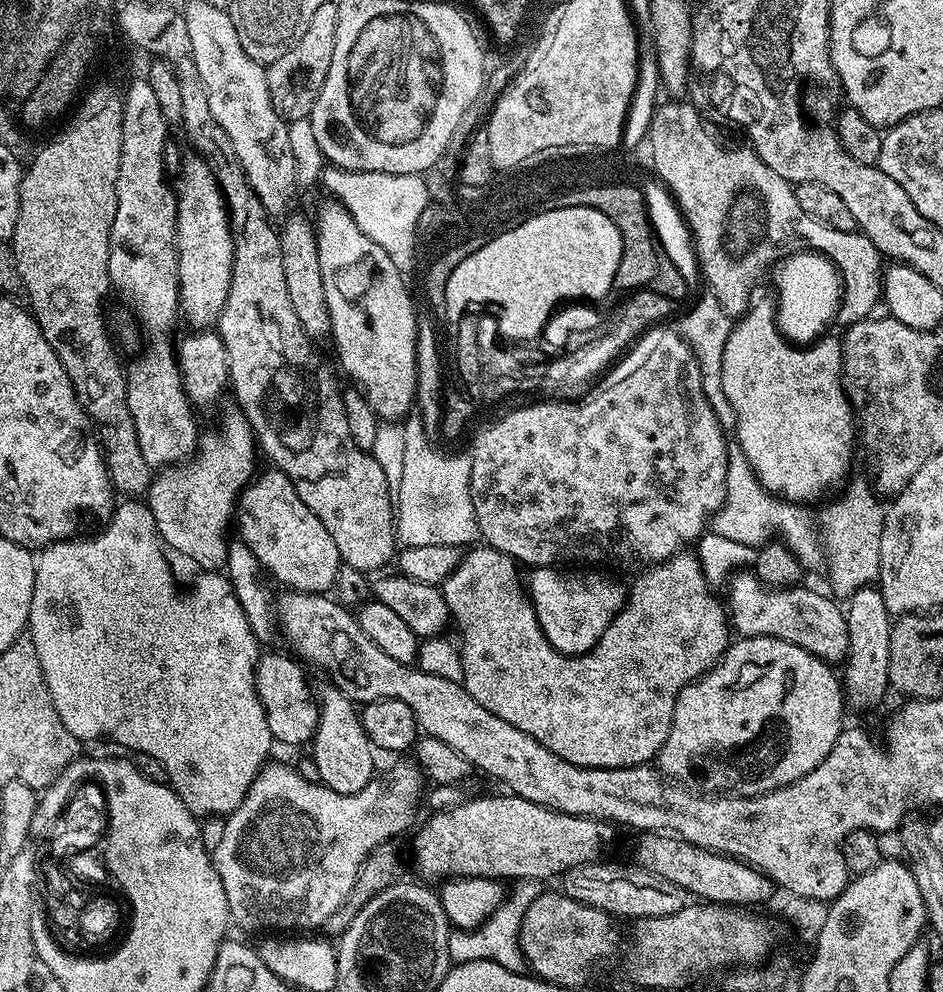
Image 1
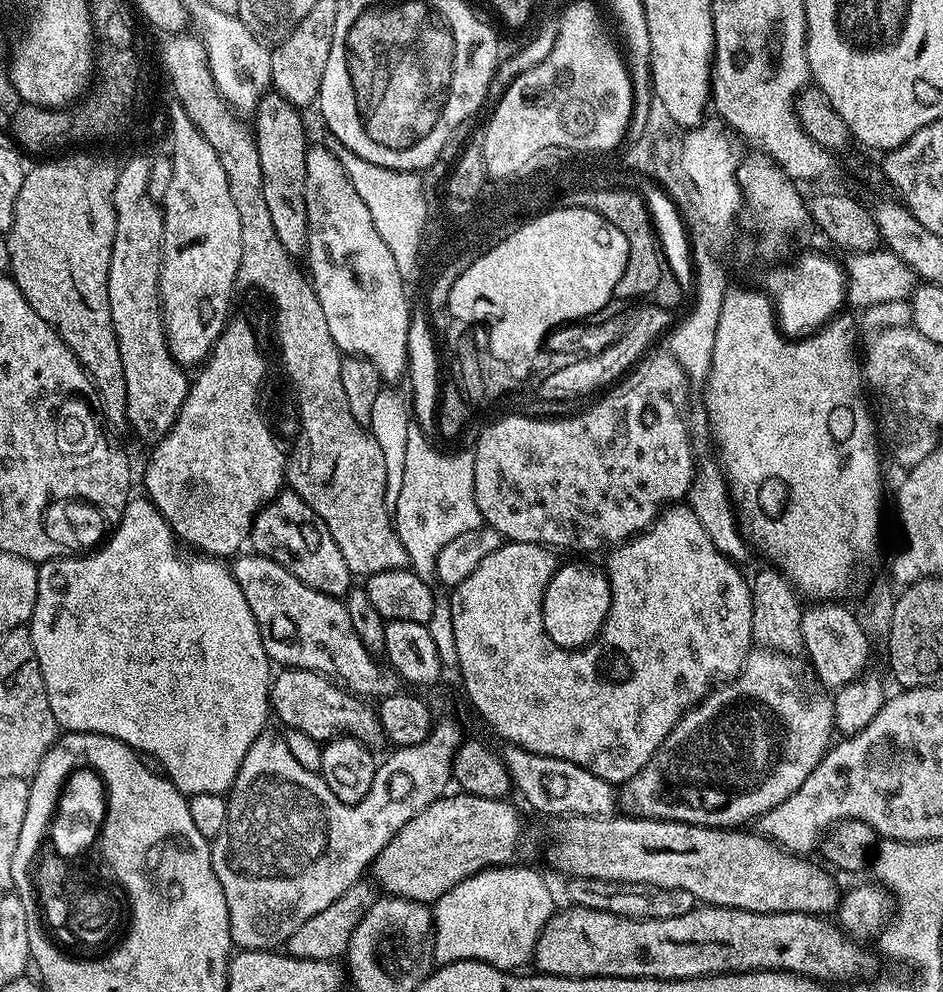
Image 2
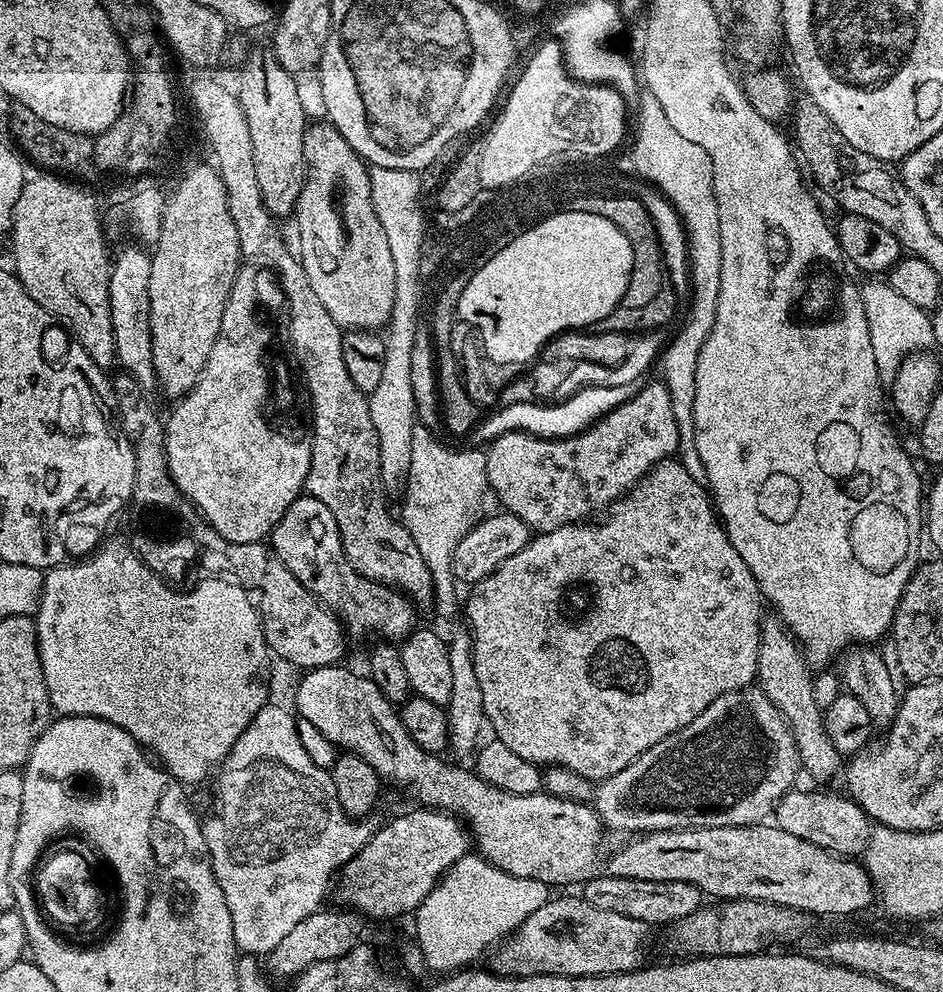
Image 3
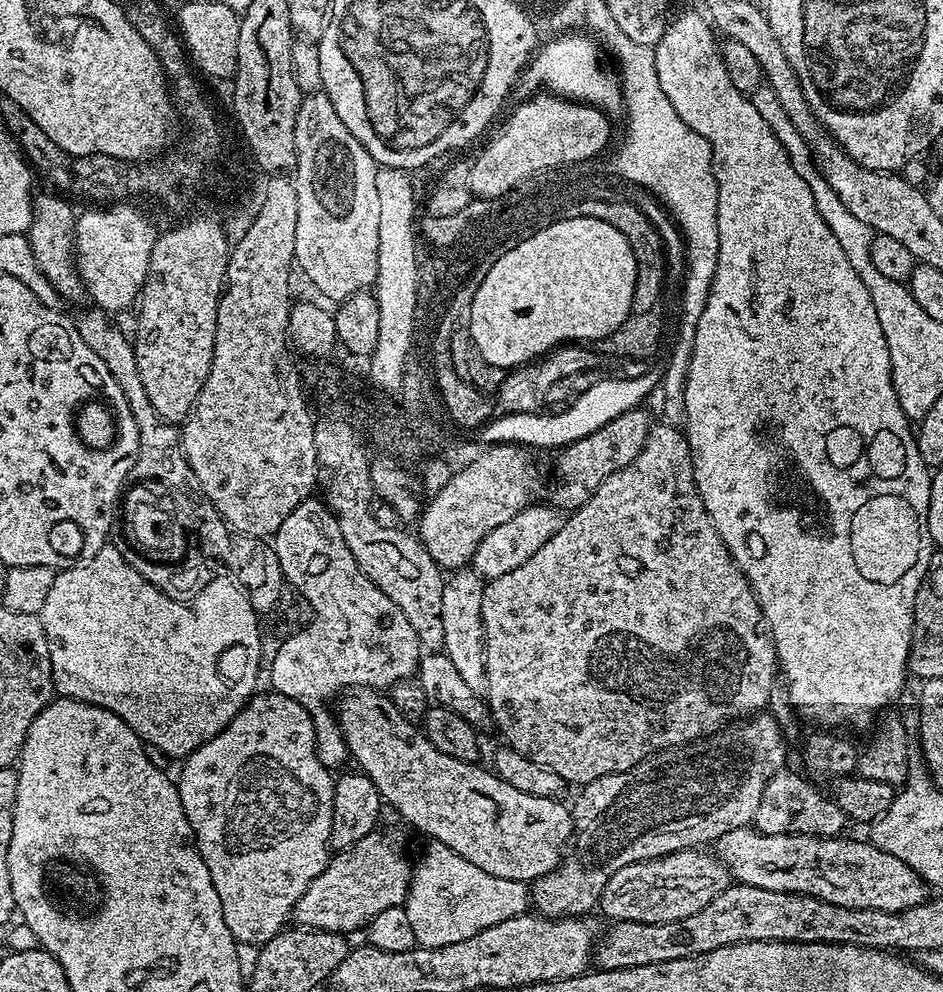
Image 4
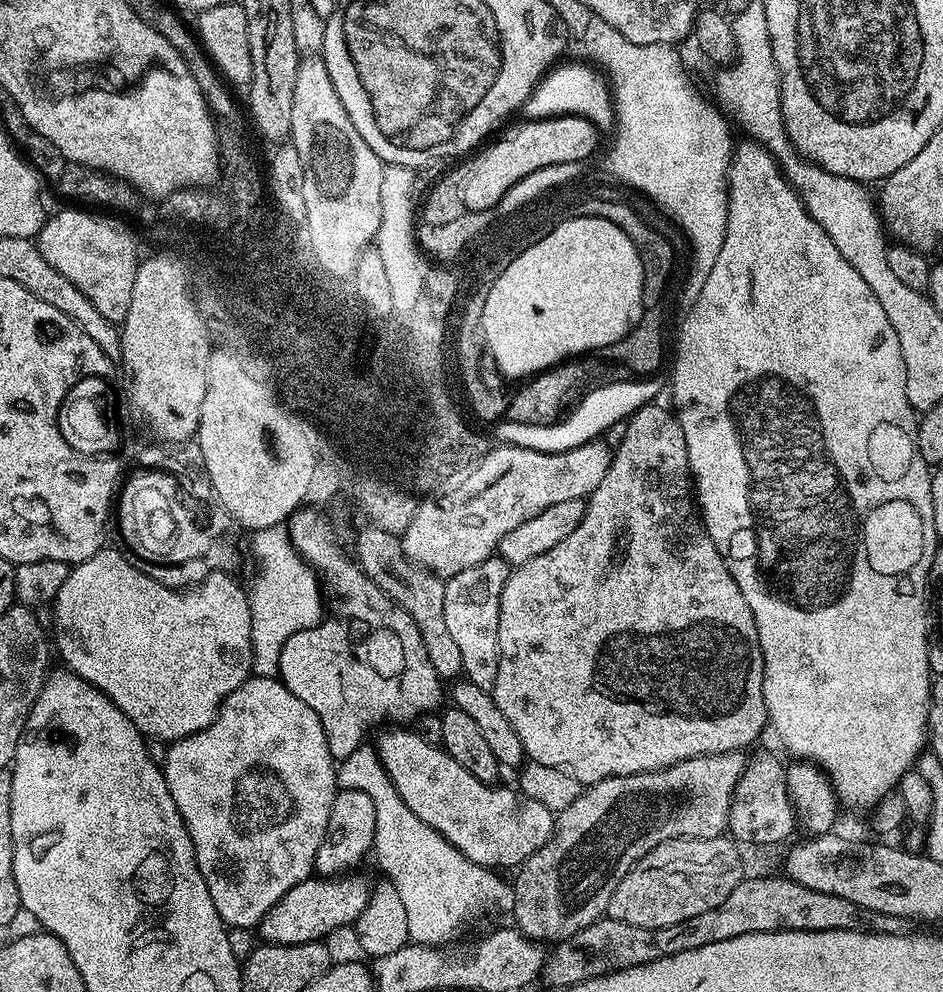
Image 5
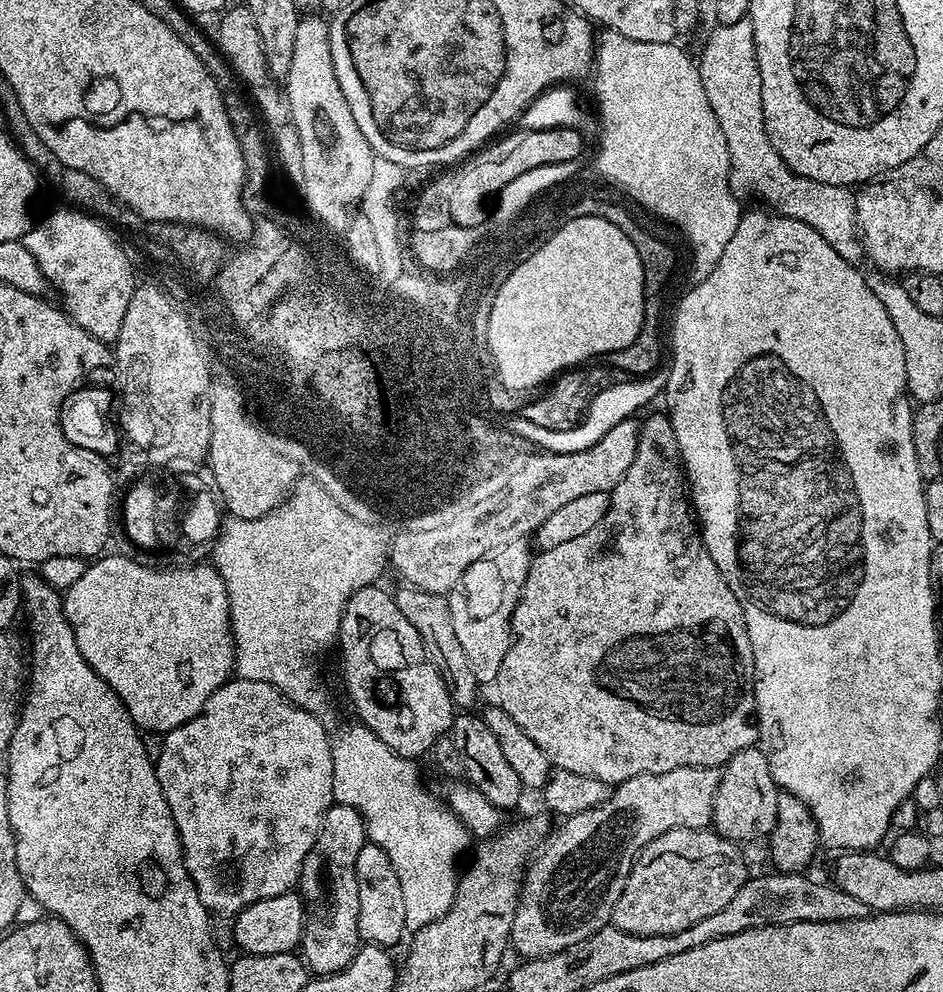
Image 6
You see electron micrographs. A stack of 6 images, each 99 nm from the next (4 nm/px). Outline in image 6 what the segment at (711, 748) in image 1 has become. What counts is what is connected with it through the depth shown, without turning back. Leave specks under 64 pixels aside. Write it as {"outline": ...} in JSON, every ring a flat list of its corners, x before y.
{"outline":[[682,766,678,770,666,770,666,774,638,774,638,778,630,778,626,782,615,785,610,794,610,798,606,798,606,802,602,802,602,806,594,806,594,810,582,810,582,814,574,814,559,821,560,828,564,832,572,832,572,836,576,840,601,840,604,843,604,856,608,861,603,864,600,860,588,856,588,848,584,844,568,844,565,848,551,848,551,843,545,842,540,845,535,856,532,857,525,873,524,885,520,888,520,897,518,898,518,906,514,914,514,926,512,927,512,938,510,941,511,951,517,952,517,957,533,960,534,958,542,958,550,954,558,954,562,950,570,950,570,946,578,946,578,942,586,942,586,938,590,938,590,934,594,934,598,930,609,927,612,919,612,911,618,902,618,898,622,898,622,890,628,881,628,875,632,869,640,851,648,845,654,838,658,838,662,834,666,834,666,830,674,830,675,828,702,828,707,829,712,823,712,811,714,810,714,794,718,790,718,782,720,781,720,768,699,768,698,766]]}

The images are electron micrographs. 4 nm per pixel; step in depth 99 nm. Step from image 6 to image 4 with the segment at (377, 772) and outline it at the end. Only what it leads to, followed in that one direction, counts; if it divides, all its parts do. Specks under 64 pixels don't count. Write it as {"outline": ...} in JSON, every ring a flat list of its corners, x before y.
{"outline":[[429,839,427,843,420,861,418,859,415,861,408,896,402,905,406,918,410,918,410,927,414,929,414,938,419,947,454,946,454,942,474,938,474,934,490,926,498,926,498,922,506,922,506,918,522,916,529,911,530,888,525,881,494,878,494,874,486,874,486,870,478,870,478,866,466,862,466,858,454,854,450,846,442,846,442,842,434,839]]}

